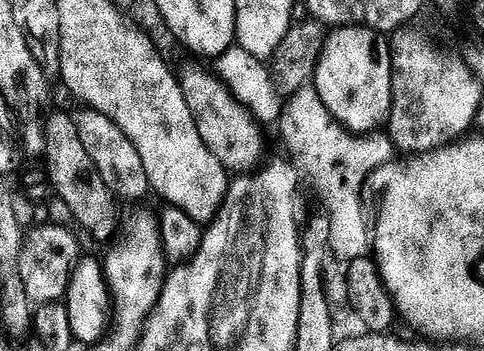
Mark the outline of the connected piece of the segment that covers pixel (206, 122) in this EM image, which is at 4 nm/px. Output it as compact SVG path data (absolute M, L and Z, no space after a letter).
M187 55L183 57L175 63L177 82L207 150L229 173L238 175L256 170L265 153L262 126L217 74L209 73L198 60Z

